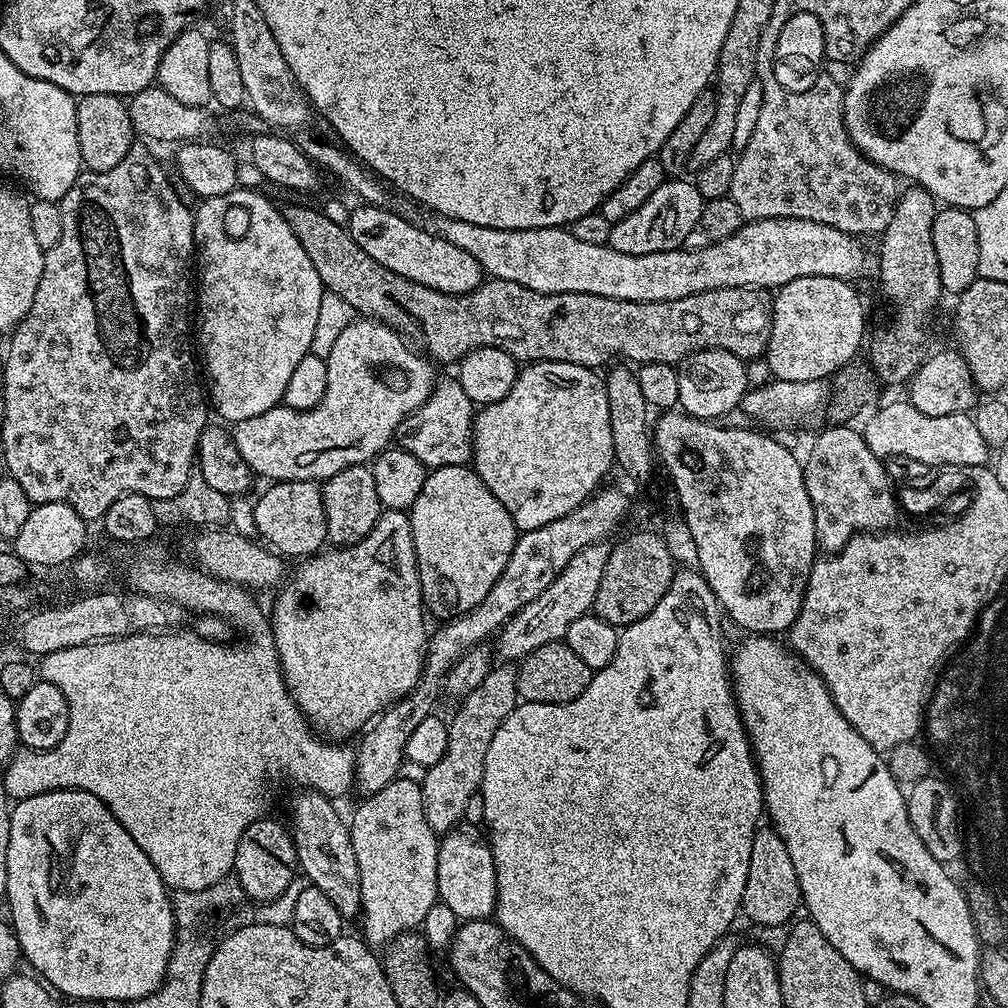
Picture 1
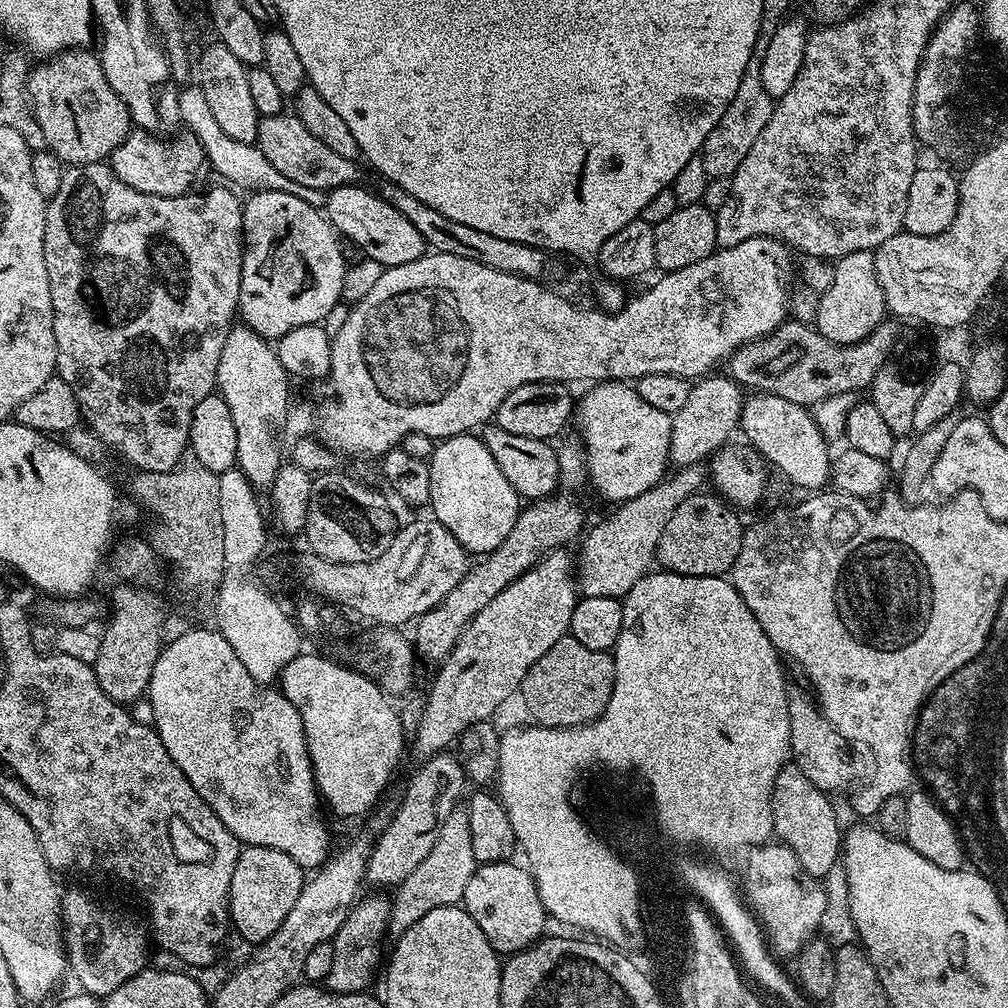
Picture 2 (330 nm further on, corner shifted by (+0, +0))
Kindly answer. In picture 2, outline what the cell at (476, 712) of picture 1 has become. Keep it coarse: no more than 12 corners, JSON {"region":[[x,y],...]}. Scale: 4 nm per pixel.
{"region":[[468,813],[438,842],[391,897],[389,933],[459,905],[477,867]]}

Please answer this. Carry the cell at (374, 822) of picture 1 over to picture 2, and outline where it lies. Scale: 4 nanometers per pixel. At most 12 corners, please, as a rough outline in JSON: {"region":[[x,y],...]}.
{"region":[[365,895],[331,939],[330,992],[371,989],[392,902]]}

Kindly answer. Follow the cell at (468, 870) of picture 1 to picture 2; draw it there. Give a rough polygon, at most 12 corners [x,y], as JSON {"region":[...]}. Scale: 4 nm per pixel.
{"region":[[477,867],[462,907],[497,954],[521,952],[550,920],[527,867]]}

